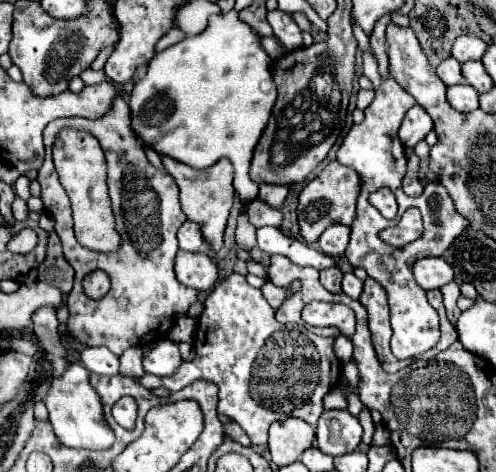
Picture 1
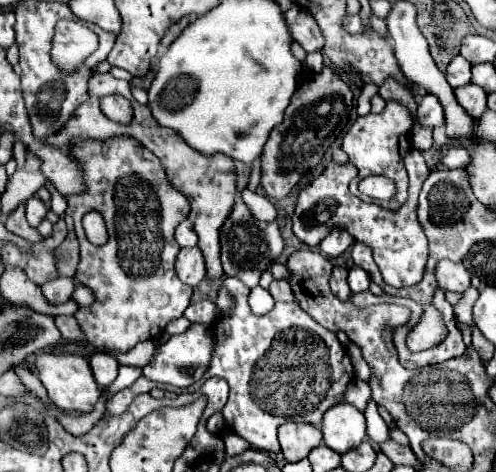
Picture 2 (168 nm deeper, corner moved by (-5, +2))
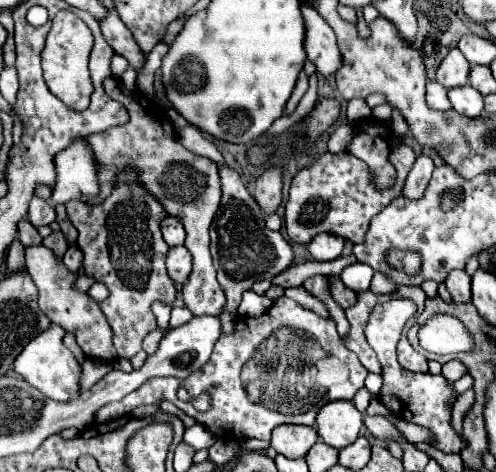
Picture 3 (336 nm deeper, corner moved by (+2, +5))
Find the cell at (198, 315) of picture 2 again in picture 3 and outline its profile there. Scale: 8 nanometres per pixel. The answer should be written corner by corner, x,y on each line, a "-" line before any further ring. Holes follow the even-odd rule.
174,306
172,308
172,318
170,318
170,328
176,328
176,326
182,326
184,322
188,322
192,318
192,312
186,310
184,306

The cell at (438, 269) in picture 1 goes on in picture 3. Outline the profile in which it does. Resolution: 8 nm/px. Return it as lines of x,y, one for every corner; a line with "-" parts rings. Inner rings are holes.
452,270
446,278
446,286
454,302
470,302
470,276
464,270

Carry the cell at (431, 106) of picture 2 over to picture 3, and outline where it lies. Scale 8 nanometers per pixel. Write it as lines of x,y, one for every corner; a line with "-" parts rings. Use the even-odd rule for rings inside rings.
430,80
428,82
428,92
426,92
426,100
428,100
428,106
432,110
450,110
450,100
446,96
446,88
440,86
436,80

